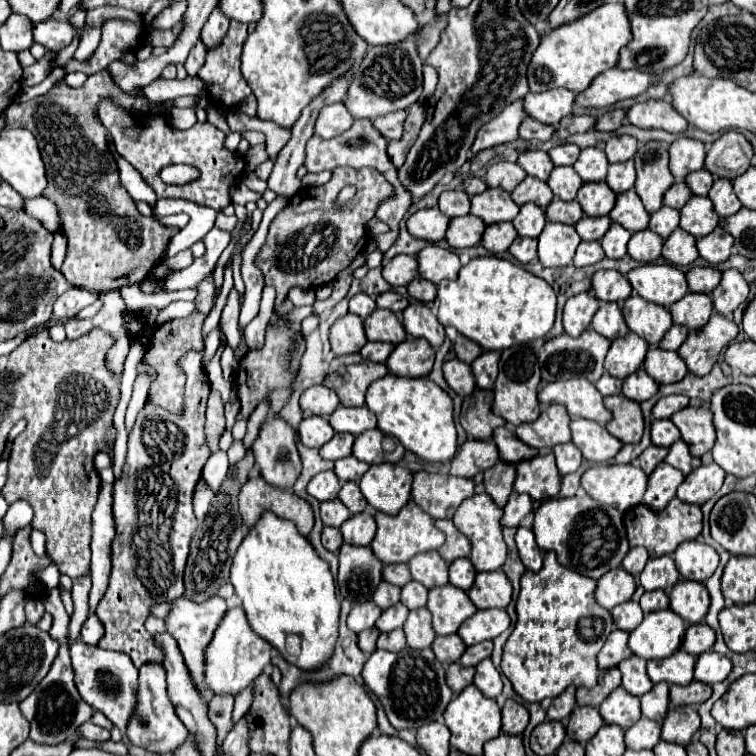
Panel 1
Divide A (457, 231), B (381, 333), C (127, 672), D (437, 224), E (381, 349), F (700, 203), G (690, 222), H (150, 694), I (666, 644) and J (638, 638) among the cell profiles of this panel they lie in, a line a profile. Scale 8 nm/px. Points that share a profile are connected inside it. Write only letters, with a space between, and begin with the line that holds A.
A
B
C
D
E
F G
H
I J

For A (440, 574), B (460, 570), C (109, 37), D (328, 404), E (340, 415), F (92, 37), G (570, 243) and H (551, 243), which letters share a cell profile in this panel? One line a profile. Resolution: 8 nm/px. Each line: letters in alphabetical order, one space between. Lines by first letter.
A
B
C
D
E
F
G H

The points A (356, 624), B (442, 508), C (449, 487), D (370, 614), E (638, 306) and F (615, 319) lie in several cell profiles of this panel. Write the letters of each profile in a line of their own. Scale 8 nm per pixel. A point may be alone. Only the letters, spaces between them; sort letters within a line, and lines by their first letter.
A D
B C
E
F

